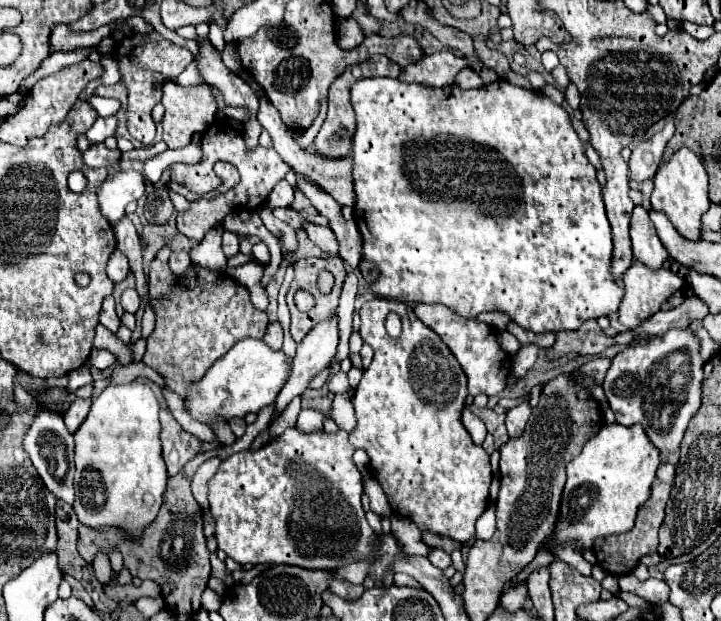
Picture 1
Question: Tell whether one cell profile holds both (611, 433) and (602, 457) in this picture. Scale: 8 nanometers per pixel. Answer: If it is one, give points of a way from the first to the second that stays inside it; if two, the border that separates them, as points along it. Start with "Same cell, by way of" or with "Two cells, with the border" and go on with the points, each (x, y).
Same cell, by way of (603, 446)

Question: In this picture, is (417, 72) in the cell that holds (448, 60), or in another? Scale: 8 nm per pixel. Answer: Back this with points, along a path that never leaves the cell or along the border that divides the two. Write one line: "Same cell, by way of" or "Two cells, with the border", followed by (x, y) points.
Same cell, by way of (440, 61), (432, 75)

